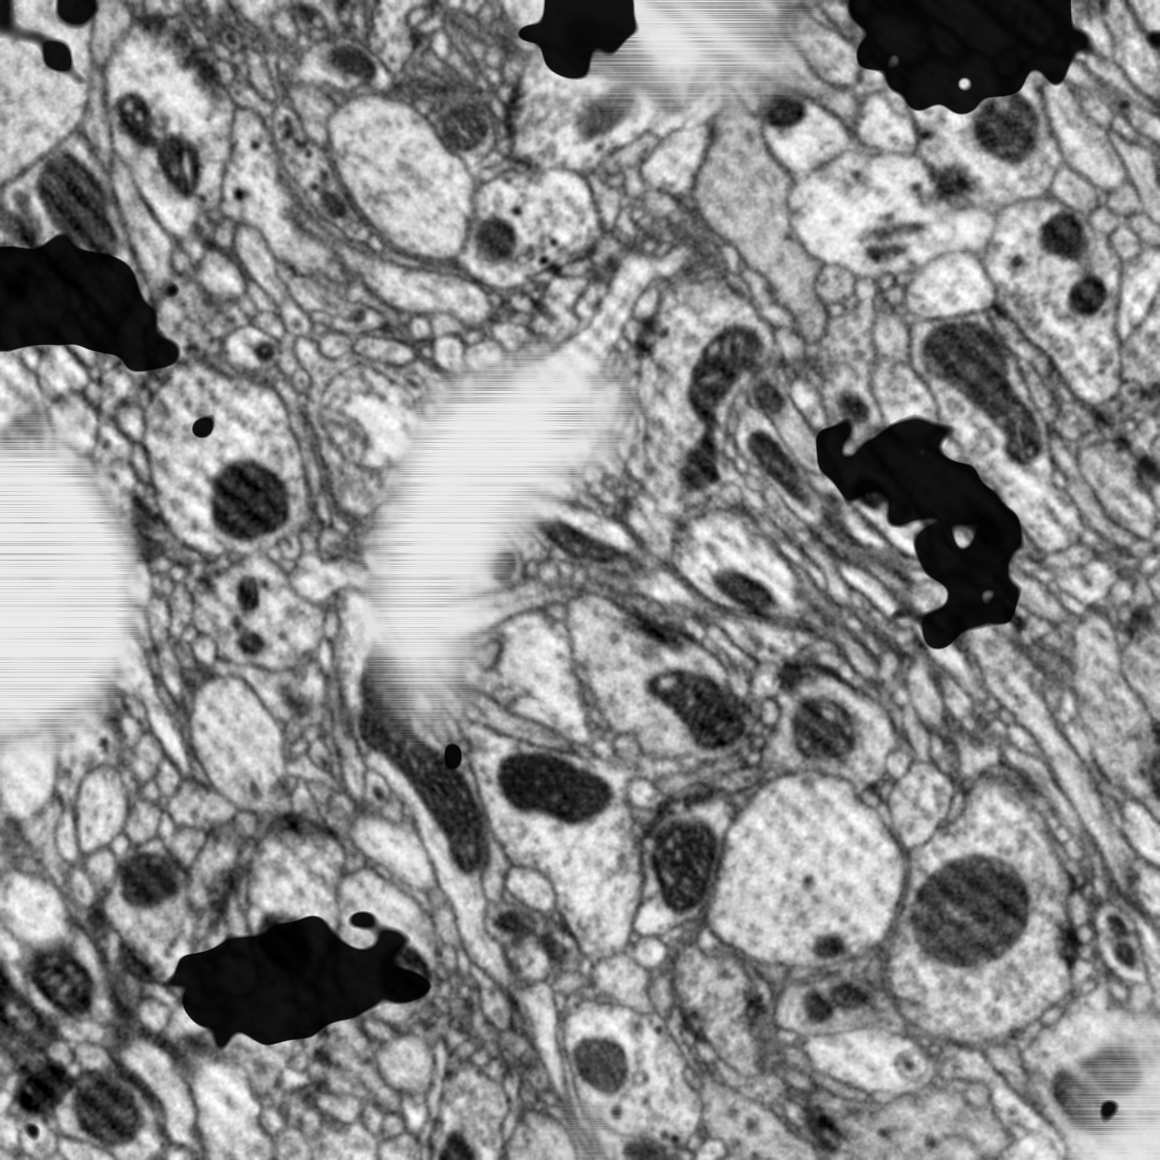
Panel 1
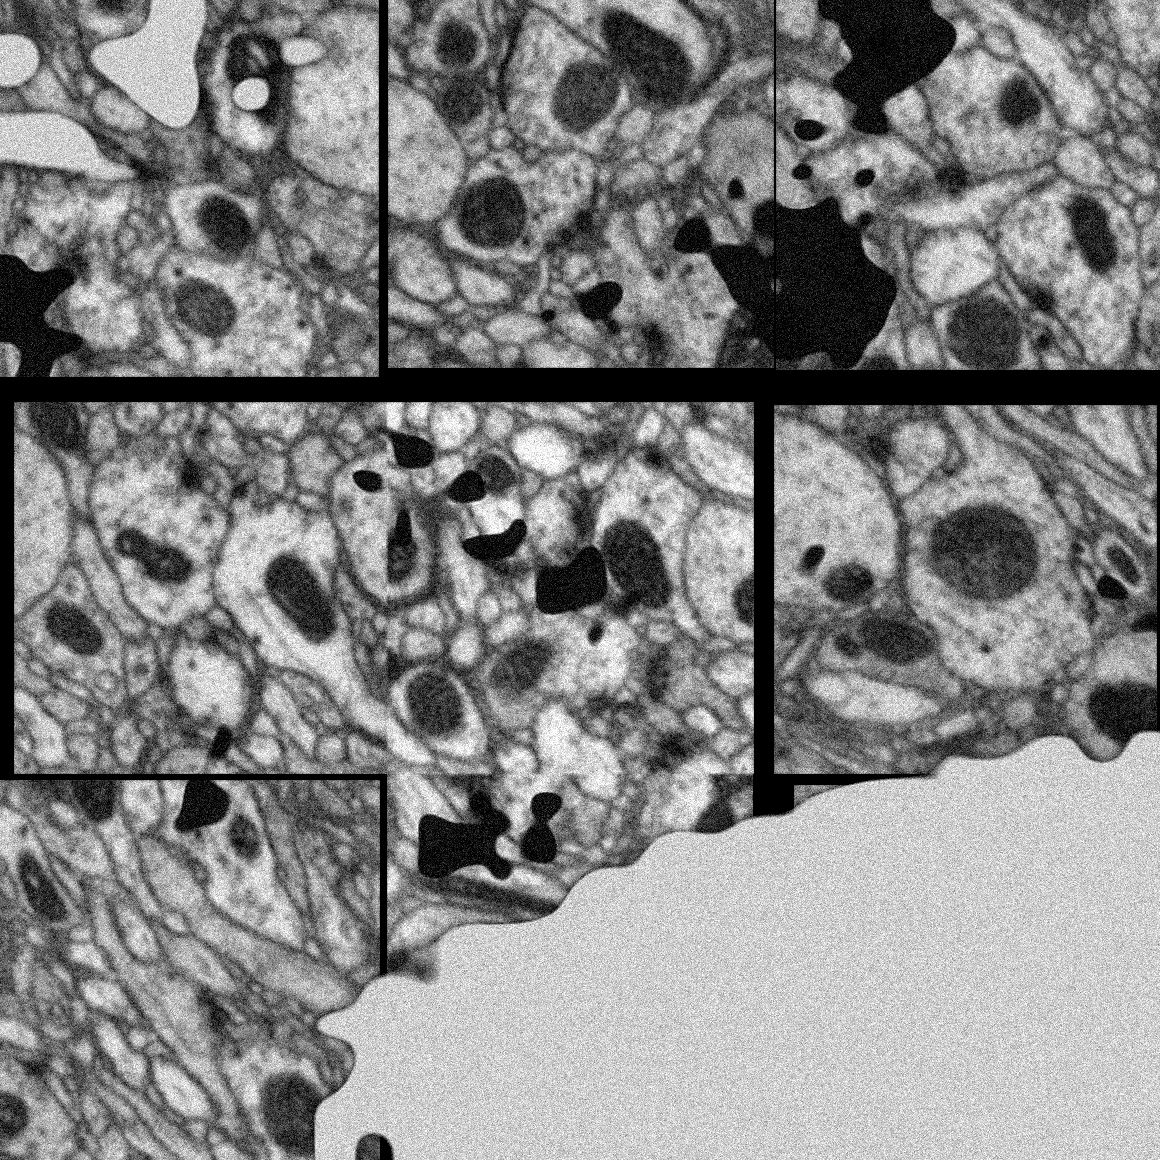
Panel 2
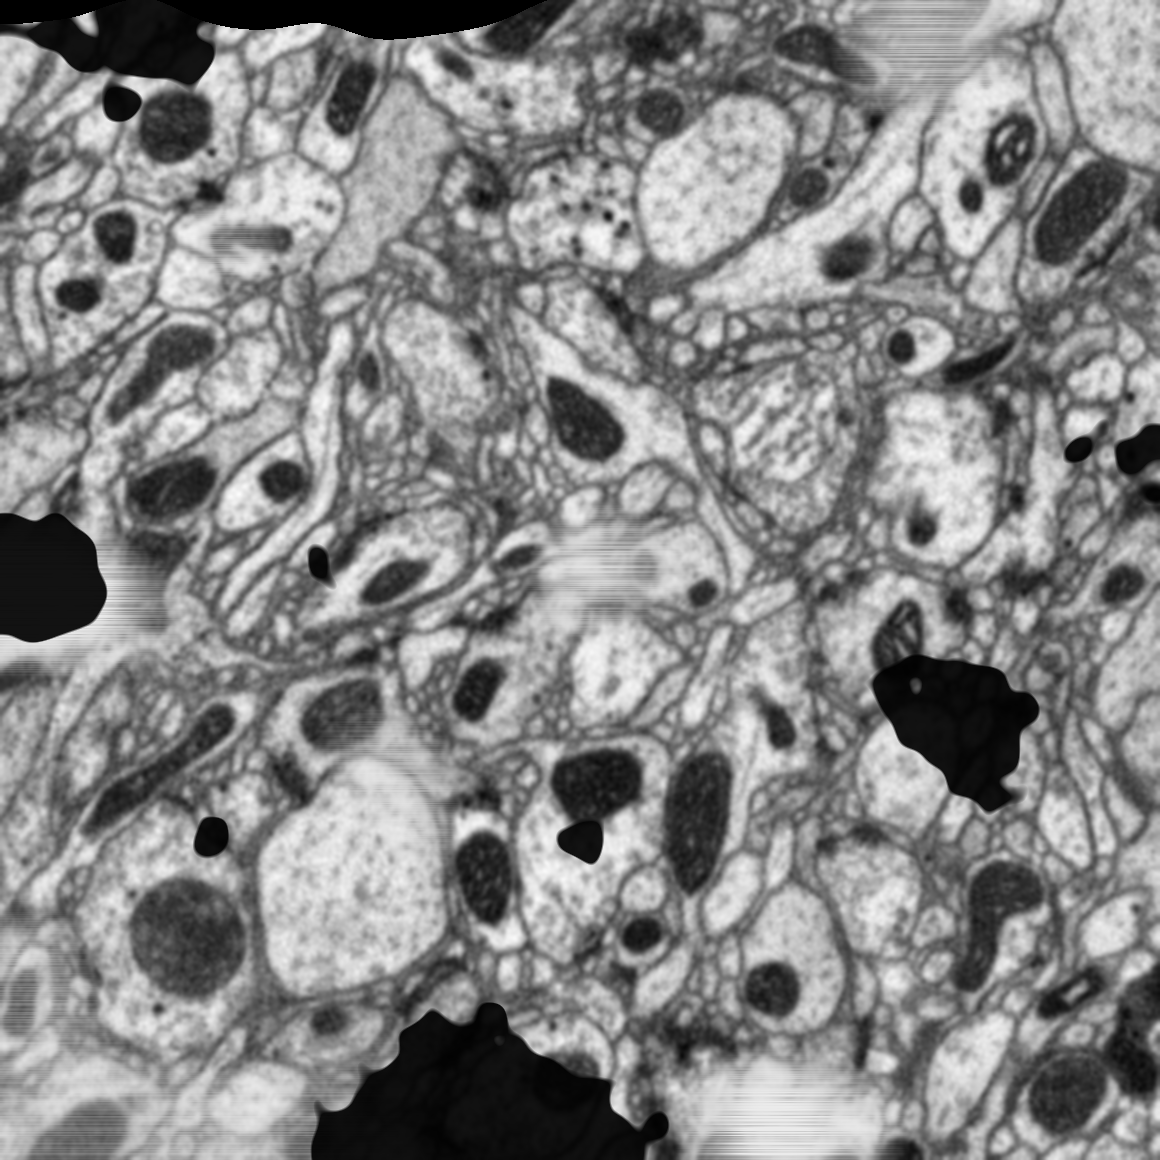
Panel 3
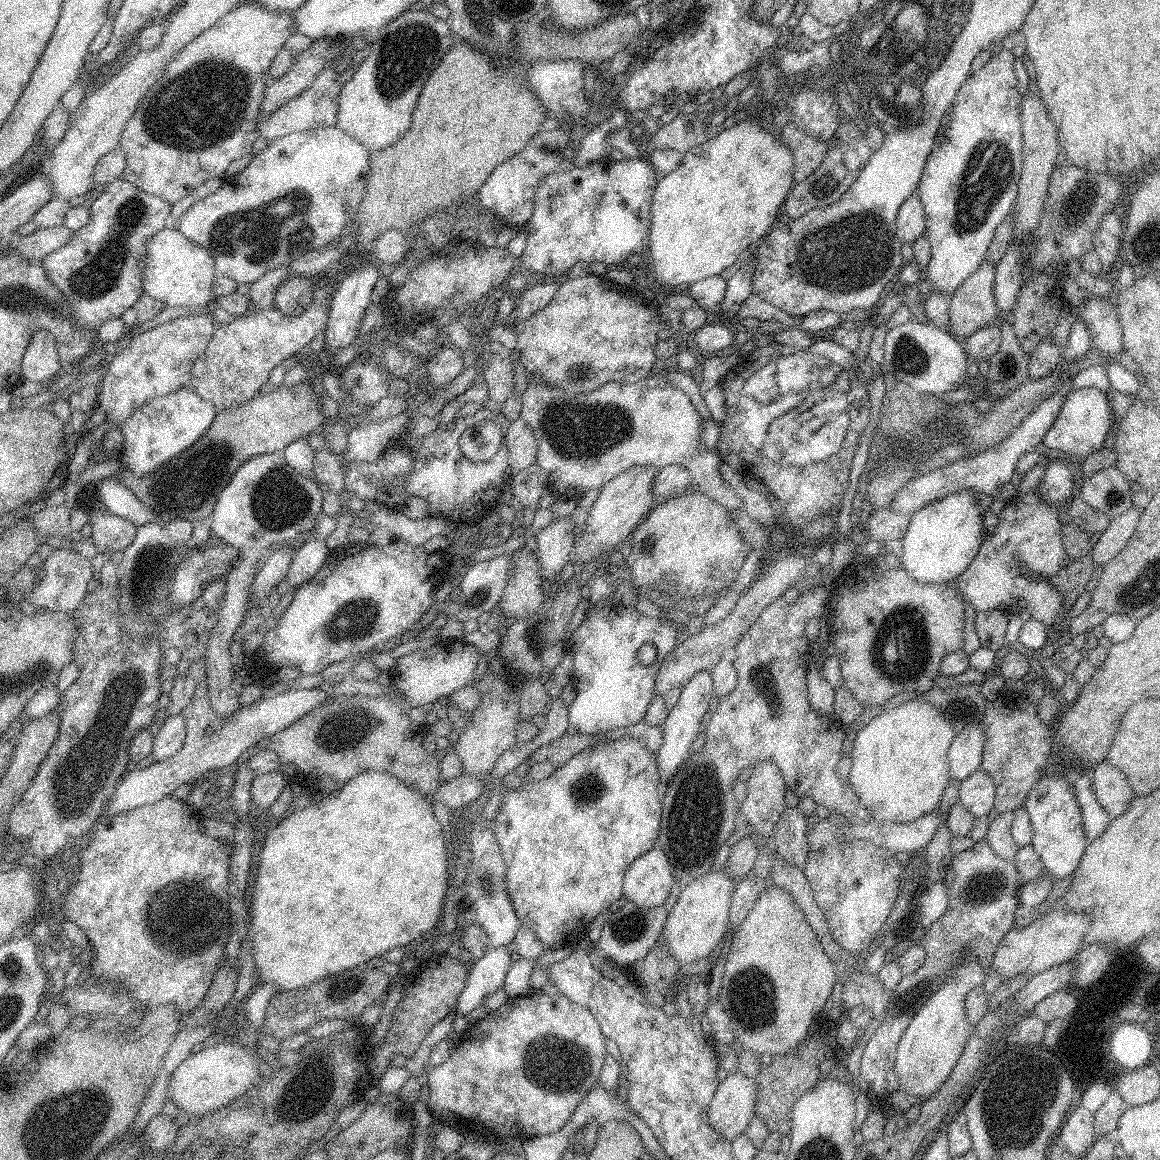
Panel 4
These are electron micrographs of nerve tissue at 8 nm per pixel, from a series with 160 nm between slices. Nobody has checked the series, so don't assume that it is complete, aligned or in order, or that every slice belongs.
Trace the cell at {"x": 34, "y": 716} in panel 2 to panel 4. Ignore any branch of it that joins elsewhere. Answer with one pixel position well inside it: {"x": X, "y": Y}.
{"x": 1086, "y": 417}

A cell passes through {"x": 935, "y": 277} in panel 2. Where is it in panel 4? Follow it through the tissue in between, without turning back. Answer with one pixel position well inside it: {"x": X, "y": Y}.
{"x": 181, "y": 273}

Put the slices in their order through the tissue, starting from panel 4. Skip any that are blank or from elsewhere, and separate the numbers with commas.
4, 3, 1, 2

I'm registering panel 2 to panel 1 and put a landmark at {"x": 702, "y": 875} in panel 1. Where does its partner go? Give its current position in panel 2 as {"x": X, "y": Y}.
{"x": 287, "y": 108}

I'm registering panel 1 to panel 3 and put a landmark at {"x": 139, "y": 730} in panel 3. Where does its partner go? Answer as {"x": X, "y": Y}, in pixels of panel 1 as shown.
{"x": 1008, "y": 725}

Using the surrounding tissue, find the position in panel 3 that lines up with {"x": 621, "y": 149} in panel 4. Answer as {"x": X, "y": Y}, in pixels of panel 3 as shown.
{"x": 577, "y": 144}

